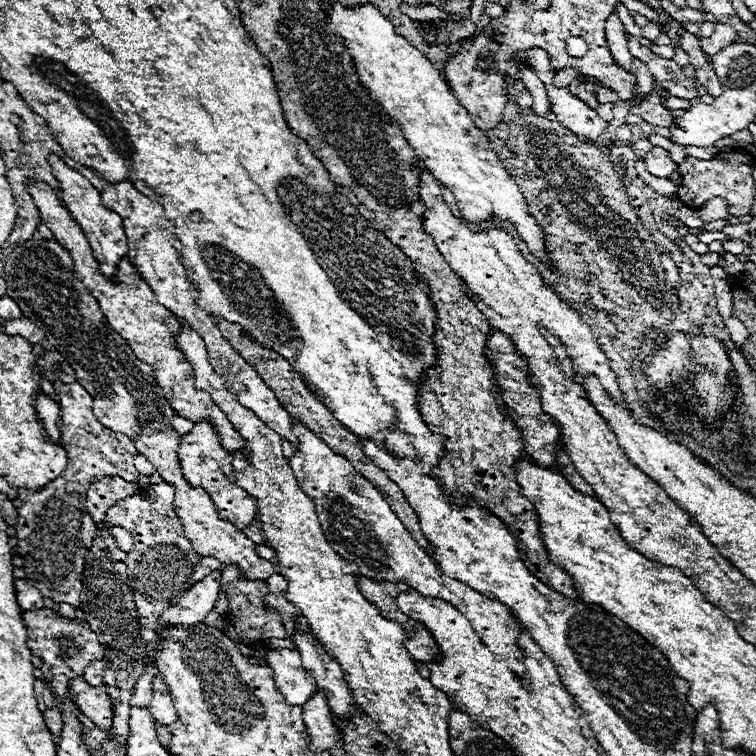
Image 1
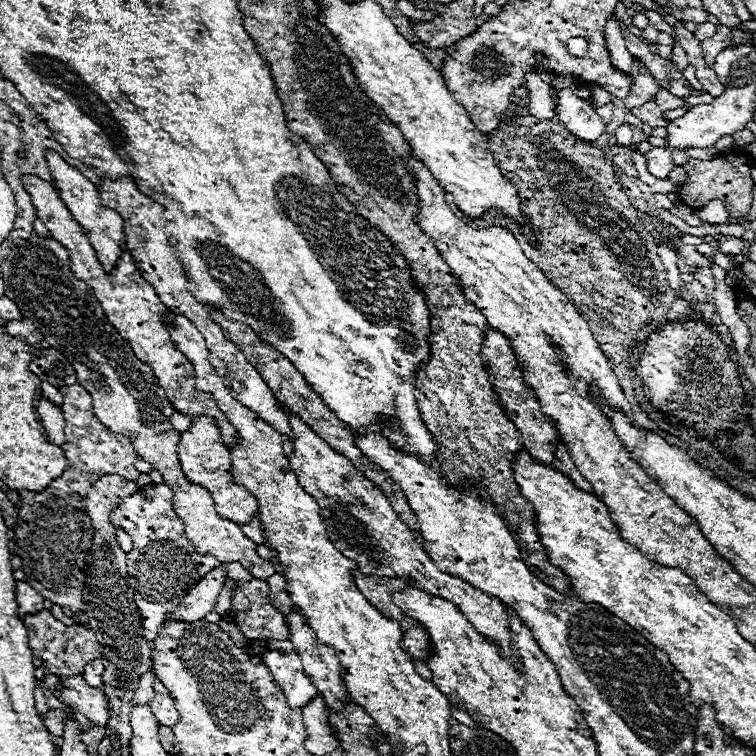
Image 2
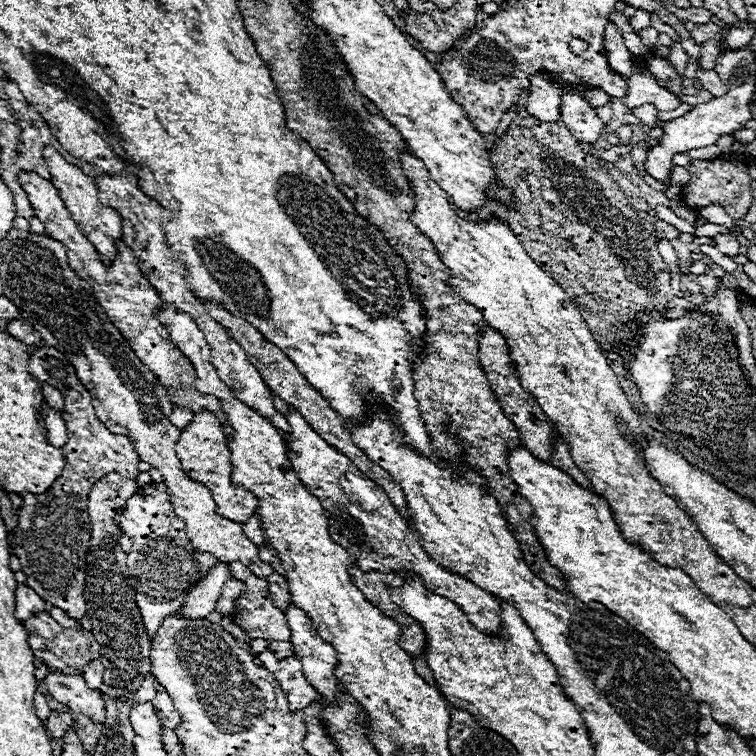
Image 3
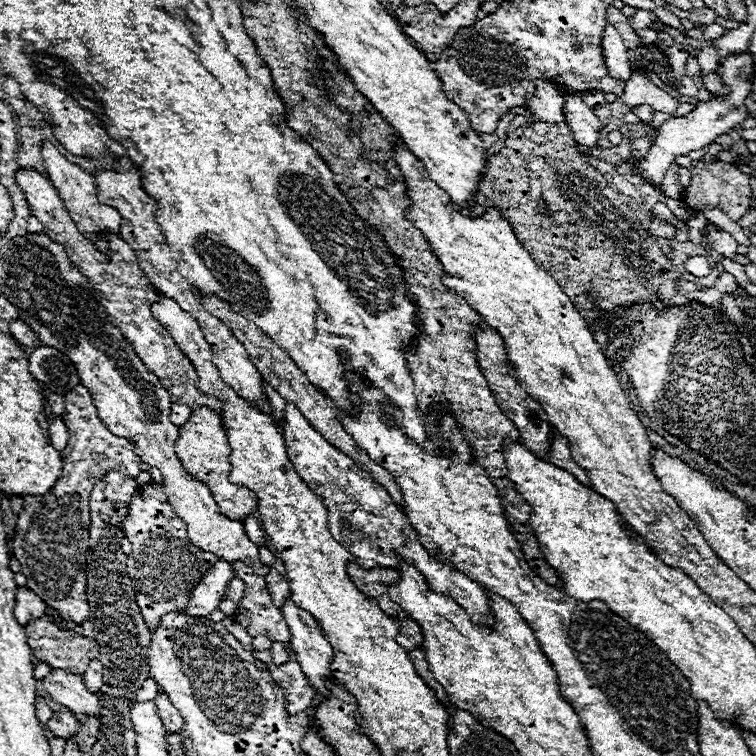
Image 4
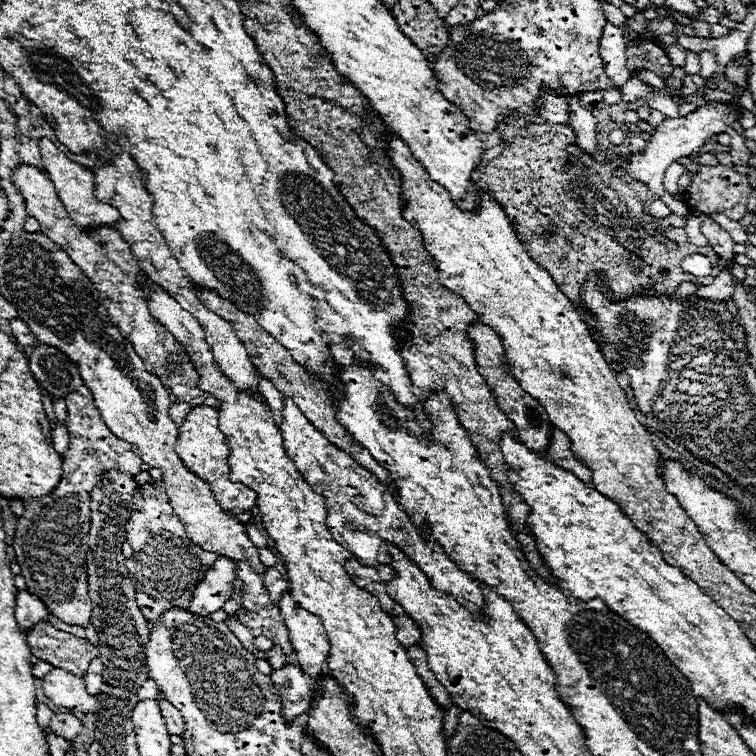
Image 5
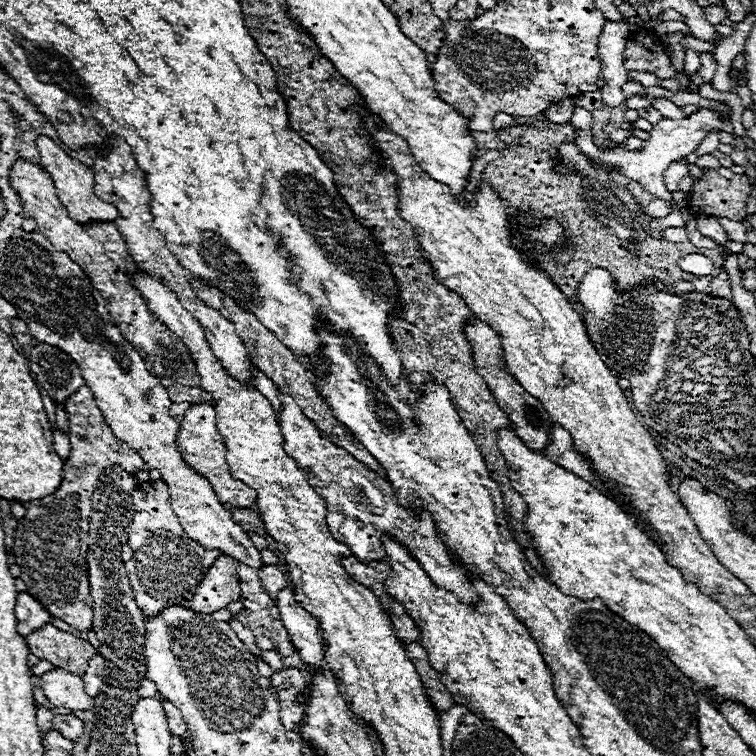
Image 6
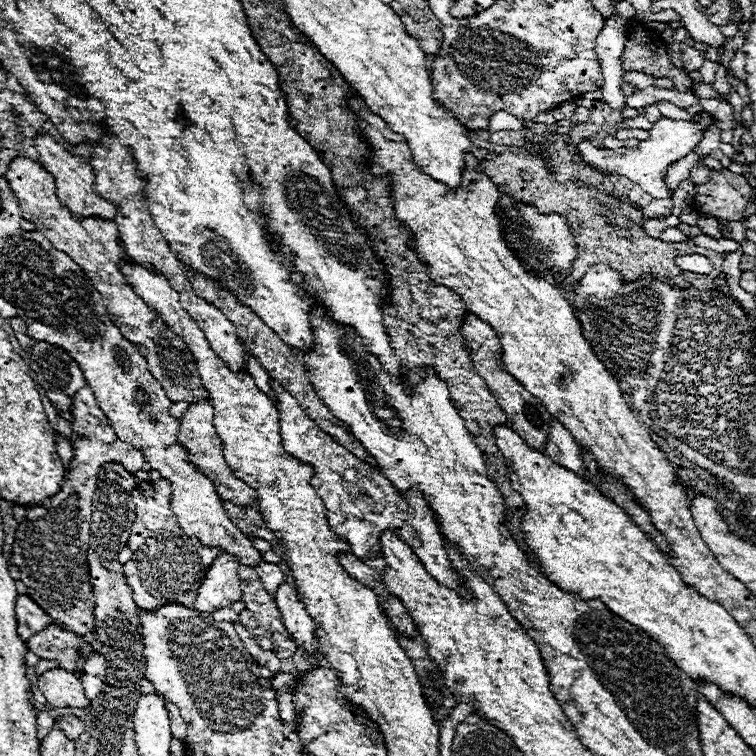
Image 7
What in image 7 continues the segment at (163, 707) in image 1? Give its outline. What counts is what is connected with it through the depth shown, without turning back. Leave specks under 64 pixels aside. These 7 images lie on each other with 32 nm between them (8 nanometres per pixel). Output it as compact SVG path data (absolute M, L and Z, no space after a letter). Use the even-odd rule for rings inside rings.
M166 702L166 710L170 714L170 728L172 728L172 736L178 738L178 740L184 740L186 738L186 730L188 730L188 724L184 722L184 718L180 716L178 708L172 704L172 702Z

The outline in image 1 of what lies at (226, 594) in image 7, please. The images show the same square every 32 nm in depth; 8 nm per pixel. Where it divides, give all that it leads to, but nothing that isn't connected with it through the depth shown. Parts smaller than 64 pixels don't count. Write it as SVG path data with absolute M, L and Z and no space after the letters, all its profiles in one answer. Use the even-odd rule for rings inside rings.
M210 572L204 580L194 584L176 606L162 612L162 622L158 632L168 624L198 624L206 618L208 612L214 610L216 596L220 592L222 572Z

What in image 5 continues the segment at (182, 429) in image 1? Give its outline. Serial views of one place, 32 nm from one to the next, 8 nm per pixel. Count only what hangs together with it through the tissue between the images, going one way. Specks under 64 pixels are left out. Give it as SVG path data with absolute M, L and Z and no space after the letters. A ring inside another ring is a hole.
M174 402L174 404L170 406L170 418L172 418L176 424L182 424L184 418L186 418L186 414L188 414L188 410L190 410L190 406L188 406L186 402Z

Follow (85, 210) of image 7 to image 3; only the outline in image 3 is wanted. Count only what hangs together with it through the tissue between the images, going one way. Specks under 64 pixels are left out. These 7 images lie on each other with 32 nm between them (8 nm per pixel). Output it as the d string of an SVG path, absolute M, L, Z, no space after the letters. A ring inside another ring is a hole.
M46 146L42 150L42 154L44 154L46 166L50 170L50 180L56 186L60 198L64 200L70 216L76 220L80 232L86 234L88 240L94 244L94 248L104 256L102 260L106 264L110 264L110 260L114 260L114 256L116 256L114 240L122 240L122 216L114 208L108 208L108 206L98 202L98 188L94 184L94 178L86 176L80 168L66 162L52 146Z

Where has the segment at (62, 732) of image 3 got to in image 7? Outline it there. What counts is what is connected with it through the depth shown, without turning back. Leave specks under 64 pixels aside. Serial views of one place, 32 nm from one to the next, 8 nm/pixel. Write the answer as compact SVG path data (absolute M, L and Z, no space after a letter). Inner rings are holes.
M62 716L62 718L56 718L56 724L58 724L60 728L64 728L66 736L70 736L72 740L78 740L78 738L86 732L84 722L82 722L80 718L76 718L76 716Z

